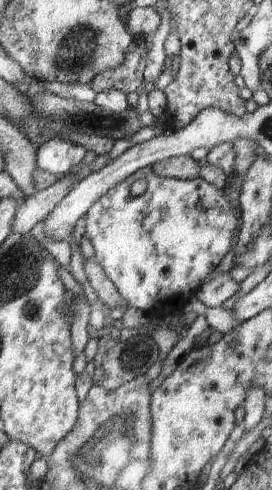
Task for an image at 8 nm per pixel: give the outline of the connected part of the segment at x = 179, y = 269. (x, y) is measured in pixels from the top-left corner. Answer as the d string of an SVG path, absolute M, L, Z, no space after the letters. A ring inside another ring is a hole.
M148 166L137 171L134 175L127 177L117 186L107 190L105 194L98 197L85 215L85 234L83 237L89 239L91 245L93 245L93 249L95 250L94 261L102 268L105 276L115 285L117 292L127 303L127 306L143 311L147 318L162 318L165 315L167 316L167 313L175 311L175 309L181 309L183 303L187 304L190 298L200 290L205 278L209 277L209 275L215 271L221 263L221 260L229 251L229 248L231 247L231 239L236 231L236 225L237 218L235 210L231 206L224 190L217 190L213 185L207 184L207 181L200 178L193 179L192 181L163 178L154 173L152 166ZM139 179L145 179L145 183L147 183L147 191L139 197L133 197L133 195L131 195L131 186Z

